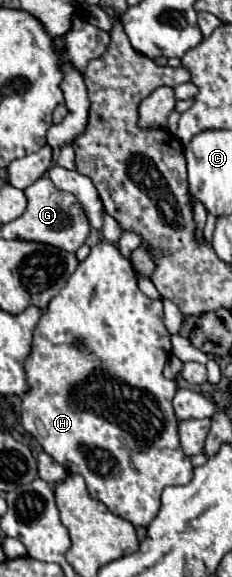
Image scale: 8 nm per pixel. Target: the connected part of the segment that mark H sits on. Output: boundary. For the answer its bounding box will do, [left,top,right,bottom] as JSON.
[22,241,194,527]

